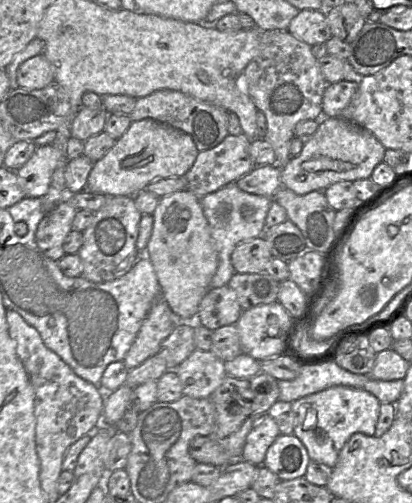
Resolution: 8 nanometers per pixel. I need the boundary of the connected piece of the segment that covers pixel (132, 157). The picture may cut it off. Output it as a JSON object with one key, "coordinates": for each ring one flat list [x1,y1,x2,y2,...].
{"coordinates":[[153,119,134,121,106,155,94,163,84,191,108,197,135,196,156,180,183,177,198,154,189,134]]}

